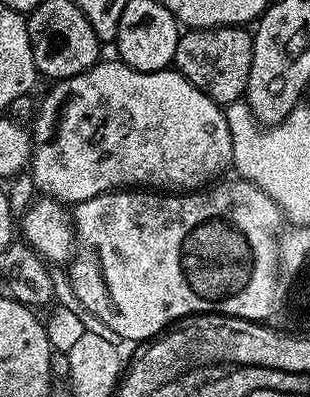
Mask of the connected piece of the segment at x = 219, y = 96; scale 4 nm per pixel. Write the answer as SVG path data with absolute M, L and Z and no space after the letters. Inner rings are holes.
M245 27L189 29L177 38L173 65L191 85L199 87L210 99L224 107L244 98L247 79L251 75L253 35Z

